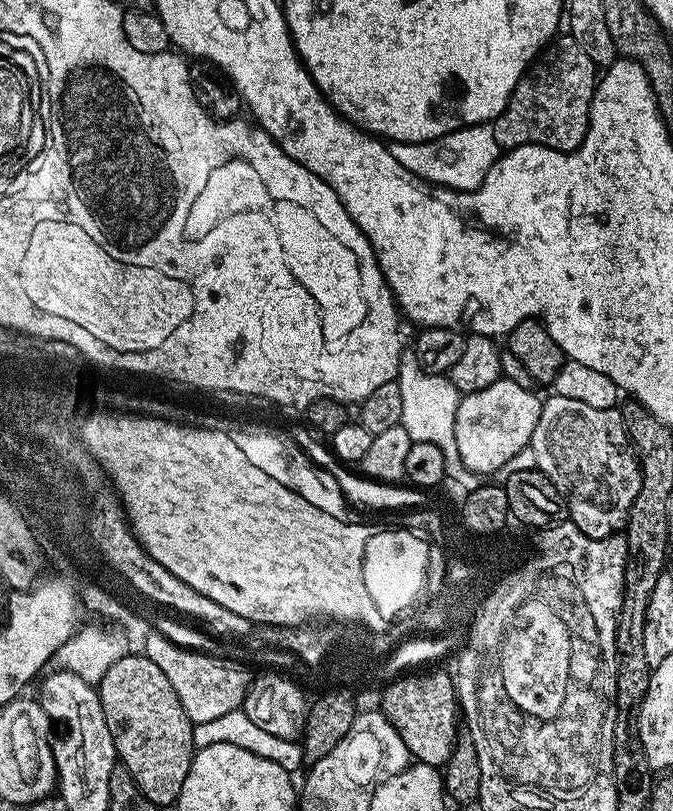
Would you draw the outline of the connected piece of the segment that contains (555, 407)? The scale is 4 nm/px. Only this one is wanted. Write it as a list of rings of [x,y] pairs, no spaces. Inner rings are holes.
[[[555,394],[549,395],[549,397],[549,400],[545,399],[541,403],[538,426],[534,426],[534,434],[532,435],[531,445],[537,459],[536,467],[542,474],[546,474],[546,478],[550,478],[550,482],[554,482],[554,486],[560,492],[563,503],[566,505],[566,512],[572,515],[569,516],[571,523],[576,524],[578,530],[582,530],[582,534],[586,534],[595,540],[615,536],[623,529],[630,506],[634,502],[634,498],[638,498],[638,490],[640,489],[640,461],[636,459],[636,453],[632,451],[628,443],[628,431],[624,425],[623,415],[616,408],[598,410],[598,406],[586,406],[586,402],[577,402],[574,398],[562,398]]]

